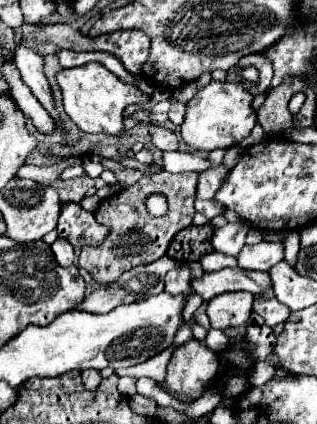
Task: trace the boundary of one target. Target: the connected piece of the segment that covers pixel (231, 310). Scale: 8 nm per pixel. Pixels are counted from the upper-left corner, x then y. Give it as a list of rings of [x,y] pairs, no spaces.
[[[223,293],[209,301],[207,315],[211,319],[211,327],[227,329],[235,325],[243,325],[251,315],[253,295],[251,293]]]

